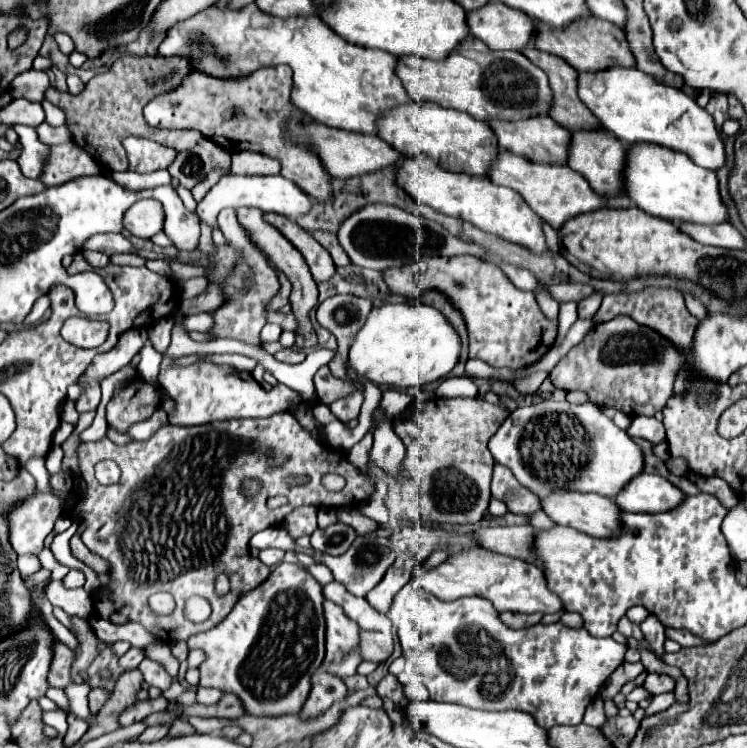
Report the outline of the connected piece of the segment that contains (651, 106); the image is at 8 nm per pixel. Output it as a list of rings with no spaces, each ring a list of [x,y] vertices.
[[[608,67],[606,71],[598,73],[578,73],[578,97],[600,121],[600,125],[612,131],[612,135],[622,143],[648,141],[662,147],[670,147],[688,155],[696,165],[706,169],[718,169],[724,165],[724,143],[720,141],[720,131],[716,129],[714,119],[706,113],[706,109],[700,109],[696,101],[680,89],[662,85],[654,81],[652,75],[646,75],[636,67]]]

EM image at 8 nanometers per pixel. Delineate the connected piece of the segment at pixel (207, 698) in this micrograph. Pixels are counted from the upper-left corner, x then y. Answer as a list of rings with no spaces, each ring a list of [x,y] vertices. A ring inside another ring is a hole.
[[[198,687],[196,691],[196,701],[202,703],[202,705],[212,705],[212,703],[218,703],[222,697],[220,691],[216,689],[206,689],[206,687]]]

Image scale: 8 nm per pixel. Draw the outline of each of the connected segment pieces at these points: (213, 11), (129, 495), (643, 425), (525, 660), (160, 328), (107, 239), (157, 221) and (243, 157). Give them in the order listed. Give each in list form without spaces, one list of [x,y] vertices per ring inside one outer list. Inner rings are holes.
[[[250,3],[242,9],[220,9],[218,5],[208,7],[206,11],[200,11],[182,23],[176,23],[168,29],[166,39],[162,41],[158,53],[164,57],[178,55],[186,57],[190,65],[210,77],[218,79],[240,79],[246,77],[260,67],[272,67],[272,65],[290,65],[292,69],[292,105],[310,115],[316,121],[322,121],[328,127],[338,127],[346,131],[360,131],[360,133],[376,133],[376,115],[380,115],[386,109],[392,109],[396,105],[408,103],[408,93],[404,91],[400,79],[396,77],[396,57],[392,53],[380,51],[380,49],[368,49],[360,45],[352,45],[340,35],[336,35],[326,23],[322,23],[320,17],[308,15],[308,17],[274,17],[258,9],[256,3]]]
[[[280,411],[264,419],[214,421],[198,427],[164,425],[150,439],[132,441],[126,445],[116,445],[106,437],[94,443],[80,443],[78,467],[80,477],[86,481],[86,495],[76,497],[70,509],[70,517],[78,519],[78,523],[82,525],[80,537],[84,545],[110,563],[110,583],[96,589],[92,593],[92,599],[98,603],[110,603],[114,607],[112,615],[108,615],[108,621],[116,625],[142,623],[142,627],[160,643],[186,641],[196,633],[208,631],[232,611],[234,603],[244,593],[256,589],[268,579],[270,567],[250,555],[248,543],[254,533],[280,525],[284,517],[300,505],[314,505],[320,509],[356,507],[368,501],[374,493],[372,481],[360,469],[356,469],[346,457],[340,457],[334,449],[326,449],[324,441],[314,439],[288,411]],[[102,459],[114,459],[120,465],[122,477],[118,483],[102,485],[96,481],[94,465]],[[294,473],[306,473],[310,477],[310,483],[302,487],[288,487],[284,479]],[[328,473],[342,475],[346,479],[346,487],[338,493],[326,491],[322,477]],[[248,479],[260,483],[260,499],[242,499],[242,481]],[[274,495],[284,495],[288,503],[280,509],[270,511],[266,507],[266,499]],[[218,573],[224,573],[230,579],[230,593],[226,597],[218,597],[214,593],[214,581]],[[158,591],[168,591],[174,595],[176,609],[172,615],[162,617],[148,609],[148,597]],[[192,595],[206,597],[212,605],[212,615],[204,625],[194,625],[184,617],[184,603]]]
[[[644,415],[634,417],[632,423],[630,423],[630,427],[626,429],[626,433],[628,433],[632,439],[640,437],[640,439],[646,439],[646,441],[650,441],[650,443],[658,443],[658,441],[662,441],[662,439],[666,437],[666,435],[664,435],[664,425],[662,425],[662,421],[658,421],[658,419],[654,419],[654,417],[644,417]]]
[[[414,589],[412,595],[408,597],[408,607],[402,609],[402,615],[400,615],[400,621],[398,621],[398,637],[400,637],[400,645],[402,645],[404,657],[406,657],[406,653],[412,655],[416,673],[422,675],[424,685],[428,687],[432,701],[458,703],[458,705],[464,705],[464,707],[470,707],[470,709],[484,709],[484,711],[508,711],[508,709],[518,709],[518,711],[530,713],[542,729],[550,729],[550,727],[554,727],[554,725],[580,725],[588,703],[592,703],[592,701],[598,697],[600,687],[602,687],[604,681],[622,665],[624,653],[626,653],[626,645],[616,643],[612,637],[596,639],[596,637],[592,637],[584,627],[572,629],[572,627],[566,627],[564,623],[552,623],[552,625],[538,623],[538,625],[524,627],[524,629],[510,629],[510,627],[506,627],[506,625],[500,621],[500,613],[492,607],[492,603],[490,603],[488,599],[472,597],[472,599],[440,601],[440,599],[436,599],[432,593],[422,591],[422,589]]]
[[[164,319],[160,323],[154,323],[148,327],[148,339],[152,341],[154,349],[164,353],[170,345],[170,329],[172,329],[172,319]]]
[[[100,233],[100,235],[92,235],[90,239],[86,239],[84,249],[114,255],[114,253],[128,253],[130,249],[134,249],[134,245],[120,233]]]
[[[156,199],[134,203],[124,213],[124,219],[122,219],[124,229],[128,229],[132,235],[142,239],[148,239],[158,231],[162,231],[162,221],[164,221],[164,213],[160,203],[156,203]]]
[[[238,151],[232,155],[232,169],[280,169],[280,161],[264,153]]]

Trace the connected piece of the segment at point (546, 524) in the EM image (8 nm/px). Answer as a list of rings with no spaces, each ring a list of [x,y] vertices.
[[[534,511],[528,515],[528,523],[534,527],[534,529],[550,529],[554,527],[554,523],[548,519],[548,515],[544,515],[544,511]]]

